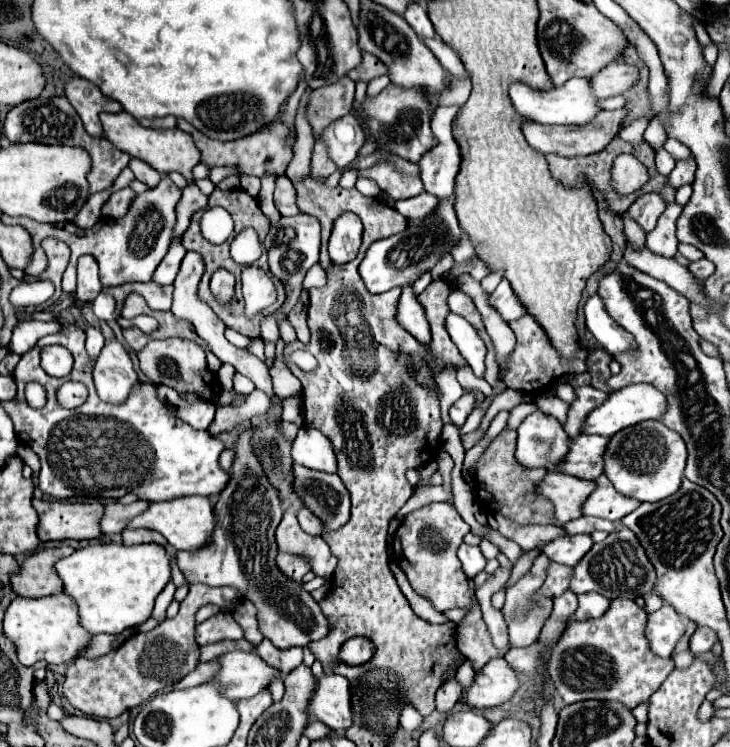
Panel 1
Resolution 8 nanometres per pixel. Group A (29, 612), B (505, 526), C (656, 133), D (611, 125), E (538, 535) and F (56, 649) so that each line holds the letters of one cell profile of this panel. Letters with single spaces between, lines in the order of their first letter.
A F
B E
C
D

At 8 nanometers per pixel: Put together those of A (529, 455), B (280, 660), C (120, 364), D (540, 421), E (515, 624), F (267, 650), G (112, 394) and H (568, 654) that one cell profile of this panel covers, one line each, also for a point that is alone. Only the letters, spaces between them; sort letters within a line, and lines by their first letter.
A D
B F
C G
E
H

